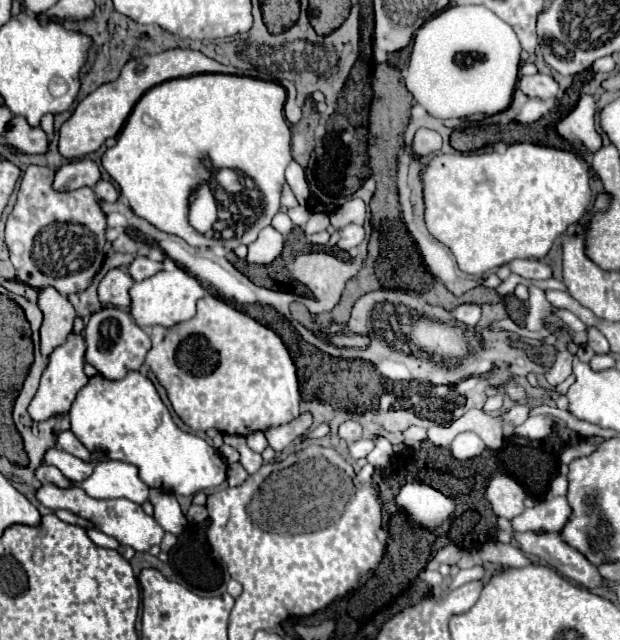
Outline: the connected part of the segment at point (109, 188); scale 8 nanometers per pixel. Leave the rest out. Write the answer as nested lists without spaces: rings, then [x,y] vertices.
[[[100,180],[100,184],[94,186],[94,192],[98,198],[102,198],[104,202],[116,202],[118,200],[118,190],[114,188],[112,182],[108,180]]]

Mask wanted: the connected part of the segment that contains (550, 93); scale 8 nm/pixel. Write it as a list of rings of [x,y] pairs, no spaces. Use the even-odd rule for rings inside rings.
[[[534,74],[534,76],[522,76],[520,82],[518,82],[520,90],[530,96],[530,98],[542,98],[542,100],[548,100],[548,98],[556,98],[558,96],[558,82],[548,76],[548,74]]]

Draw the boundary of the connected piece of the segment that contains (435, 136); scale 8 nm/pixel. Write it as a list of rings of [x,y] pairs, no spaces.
[[[422,128],[422,130],[418,130],[416,136],[414,136],[414,150],[416,150],[416,154],[420,154],[420,156],[434,154],[434,152],[440,150],[440,146],[442,146],[442,138],[440,138],[440,134],[434,132],[434,130]]]

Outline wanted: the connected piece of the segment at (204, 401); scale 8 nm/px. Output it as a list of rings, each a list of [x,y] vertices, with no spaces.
[[[204,296],[198,302],[198,312],[194,318],[180,322],[172,328],[152,326],[150,328],[152,348],[146,356],[146,364],[164,386],[168,400],[178,414],[178,418],[192,428],[194,432],[216,428],[222,434],[248,436],[252,432],[264,432],[298,418],[300,406],[300,388],[296,378],[296,366],[276,332],[258,324],[248,314],[232,308],[230,304]]]

